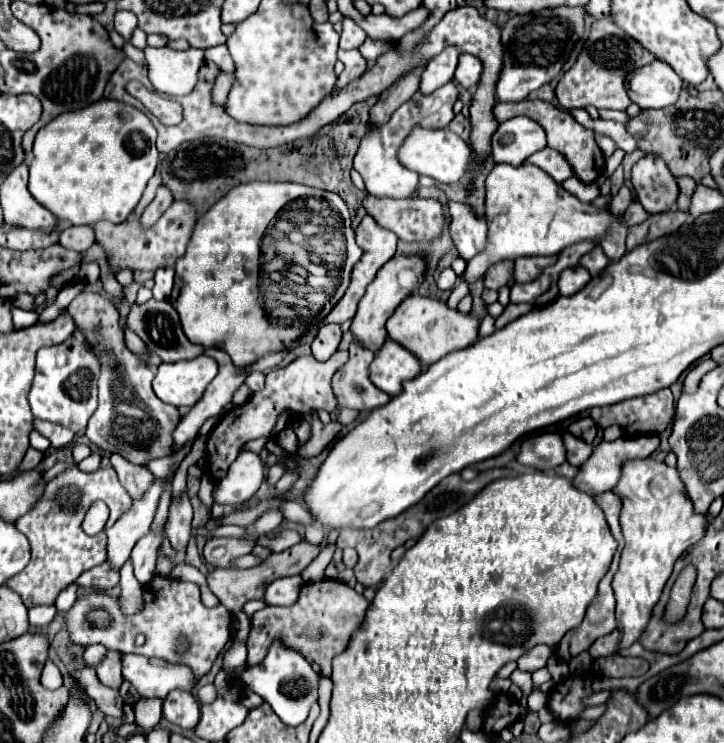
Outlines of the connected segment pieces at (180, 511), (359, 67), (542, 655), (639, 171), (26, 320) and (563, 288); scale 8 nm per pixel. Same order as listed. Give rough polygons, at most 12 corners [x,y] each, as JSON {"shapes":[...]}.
{"shapes":[[[183,494],[169,508],[165,534],[169,542],[183,544],[191,536],[193,510]],[[339,50],[337,60],[345,66],[337,78],[345,86],[367,70],[359,50]],[[545,644],[535,646],[517,660],[519,670],[535,672],[553,654]],[[661,156],[635,162],[647,214],[675,210],[679,184]],[[13,306],[15,328],[37,322],[37,312]],[[583,266],[563,270],[559,292],[577,294],[589,280]]]}

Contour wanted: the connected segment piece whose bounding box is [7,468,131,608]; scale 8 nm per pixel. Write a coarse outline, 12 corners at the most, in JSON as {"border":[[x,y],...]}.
{"border":[[113,468],[47,482],[15,522],[31,562],[7,586],[27,608],[107,560],[105,530],[81,528],[93,500],[111,528],[131,496]]}

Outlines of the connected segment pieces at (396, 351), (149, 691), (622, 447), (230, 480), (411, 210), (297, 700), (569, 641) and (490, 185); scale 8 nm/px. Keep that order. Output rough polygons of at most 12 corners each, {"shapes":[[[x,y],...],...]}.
{"shapes":[[[387,338],[375,354],[371,382],[397,396],[405,380],[421,374],[421,362]],[[121,656],[123,678],[141,696],[193,688],[187,666]],[[659,436],[601,442],[573,484],[589,496],[617,486],[625,462],[647,458]],[[243,450],[215,486],[219,504],[247,502],[265,480],[265,462]],[[433,198],[363,200],[401,242],[431,242],[445,226]],[[279,638],[235,672],[287,726],[305,722],[319,674]],[[613,568],[601,580],[581,626],[563,636],[557,658],[569,662],[617,628]],[[495,164],[485,180],[489,250],[559,254],[585,240],[615,262],[629,224],[579,202],[537,166]]]}

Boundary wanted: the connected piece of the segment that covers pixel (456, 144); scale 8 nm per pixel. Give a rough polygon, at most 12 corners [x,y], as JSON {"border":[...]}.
{"border":[[449,128],[413,130],[399,150],[419,176],[465,178],[471,148]]}

